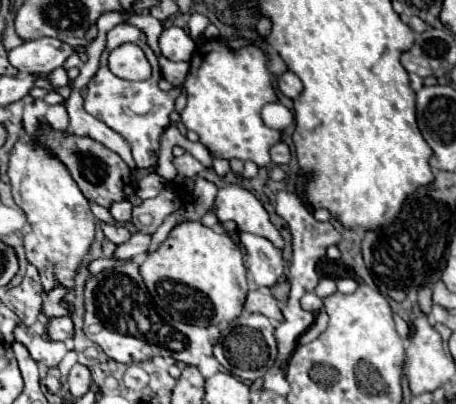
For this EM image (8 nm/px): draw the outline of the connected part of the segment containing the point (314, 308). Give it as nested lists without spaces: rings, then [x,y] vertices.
[[[307,292],[303,298],[301,298],[301,306],[313,314],[317,314],[321,308],[323,308],[323,300],[315,294],[315,292]]]

